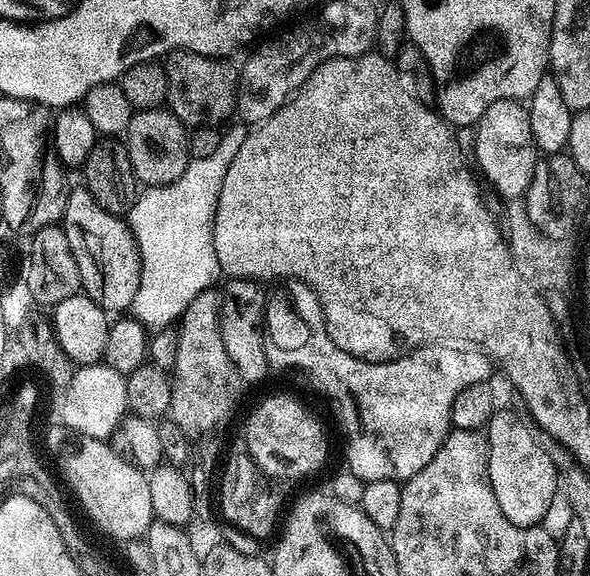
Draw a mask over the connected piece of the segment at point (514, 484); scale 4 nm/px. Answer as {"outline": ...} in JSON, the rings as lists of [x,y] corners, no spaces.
{"outline":[[[495,411],[493,418],[486,423],[486,465],[492,494],[496,494],[496,502],[504,518],[521,528],[532,528],[541,525],[548,505],[552,502],[556,491],[556,473],[549,451],[545,447],[542,449],[534,437],[535,429],[512,411]]]}

